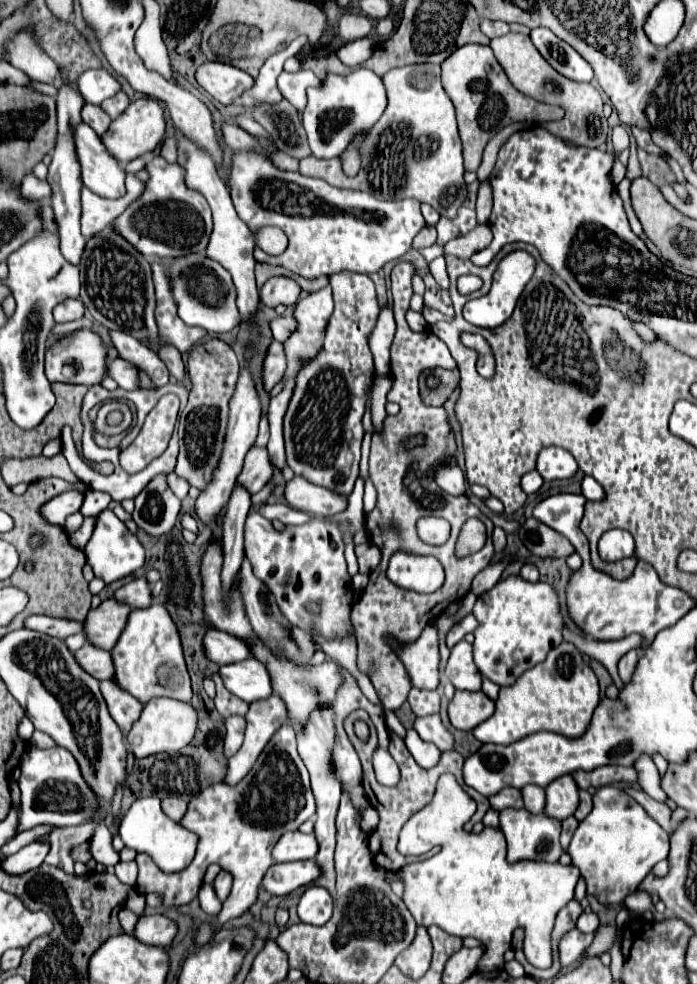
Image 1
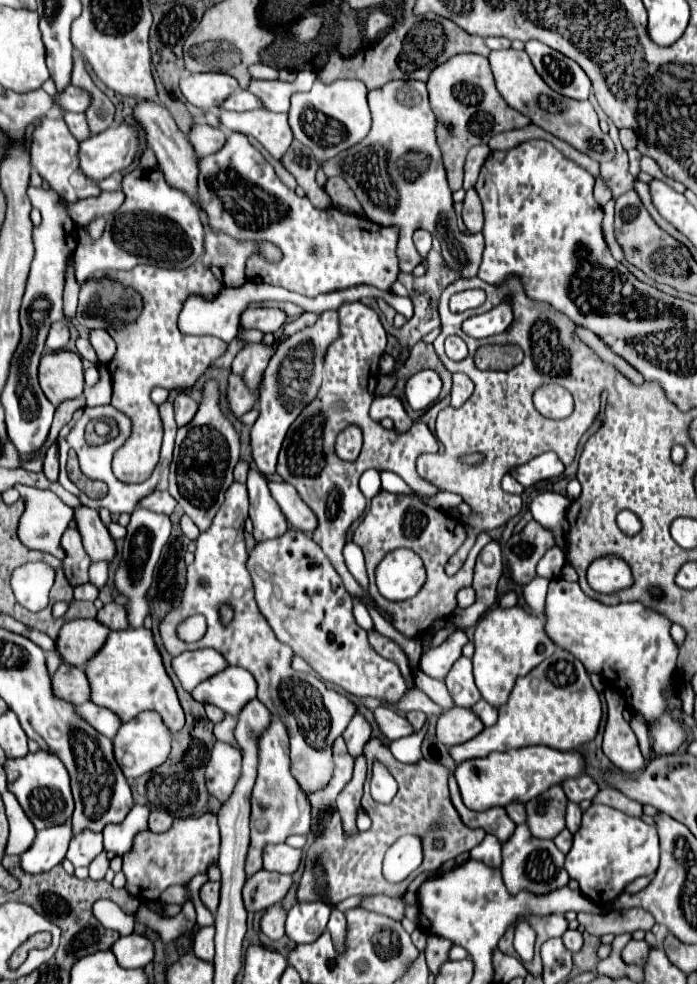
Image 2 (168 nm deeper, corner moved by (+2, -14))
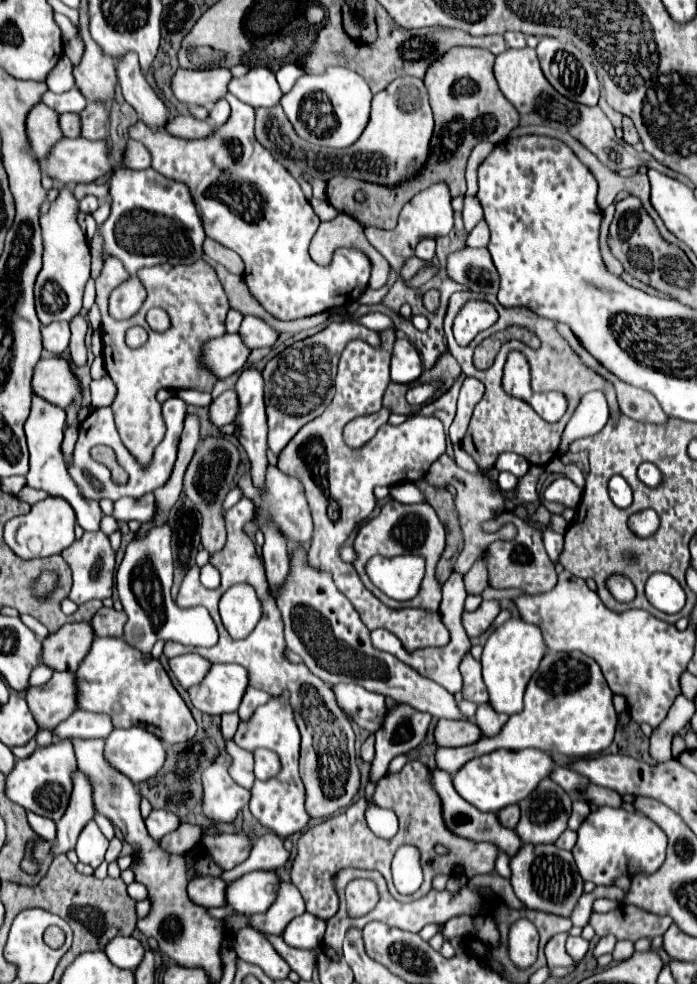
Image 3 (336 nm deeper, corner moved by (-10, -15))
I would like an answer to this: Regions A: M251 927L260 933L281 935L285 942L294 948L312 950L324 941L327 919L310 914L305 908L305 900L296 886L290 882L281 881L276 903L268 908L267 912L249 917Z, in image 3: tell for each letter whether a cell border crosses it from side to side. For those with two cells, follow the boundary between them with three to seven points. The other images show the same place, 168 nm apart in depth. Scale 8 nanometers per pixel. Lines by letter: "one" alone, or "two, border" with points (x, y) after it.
A: two, border (307, 911), (298, 915), (280, 934)

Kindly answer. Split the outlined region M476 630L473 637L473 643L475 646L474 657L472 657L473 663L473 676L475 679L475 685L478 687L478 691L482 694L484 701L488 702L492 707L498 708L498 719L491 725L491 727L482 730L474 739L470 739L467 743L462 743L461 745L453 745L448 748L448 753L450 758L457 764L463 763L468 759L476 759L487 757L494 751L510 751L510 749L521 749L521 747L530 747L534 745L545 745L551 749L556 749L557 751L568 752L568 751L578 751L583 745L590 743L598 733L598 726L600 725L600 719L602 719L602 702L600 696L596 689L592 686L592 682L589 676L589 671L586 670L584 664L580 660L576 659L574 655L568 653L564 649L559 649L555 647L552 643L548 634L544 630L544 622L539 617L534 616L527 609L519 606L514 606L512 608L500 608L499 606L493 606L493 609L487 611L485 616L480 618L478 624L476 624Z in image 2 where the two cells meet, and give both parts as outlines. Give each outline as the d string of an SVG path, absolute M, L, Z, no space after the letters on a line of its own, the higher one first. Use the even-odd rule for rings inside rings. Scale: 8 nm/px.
M493 606L493 609L480 618L475 628L475 650L471 659L475 685L484 701L495 708L508 702L520 676L527 675L537 664L548 659L557 648L546 634L543 620L519 606L506 609Z
M556 648L527 675L516 680L508 702L498 708L498 719L474 739L448 748L457 764L468 759L487 757L494 751L510 751L534 745L545 745L557 751L578 751L598 733L602 719L602 702L592 686L589 671L574 655Z

